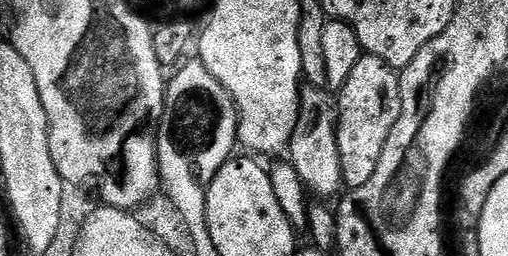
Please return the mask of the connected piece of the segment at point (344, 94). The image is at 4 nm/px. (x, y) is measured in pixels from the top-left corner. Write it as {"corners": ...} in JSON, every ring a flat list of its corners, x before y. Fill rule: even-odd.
{"corners":[[363,55,356,62,348,82,337,93,338,109,338,145,340,146,340,170,342,182,347,189,359,188,376,174,376,165,380,163,380,154,384,154,384,142,392,134,392,126,402,113,402,98,399,73,384,62,384,58]]}

